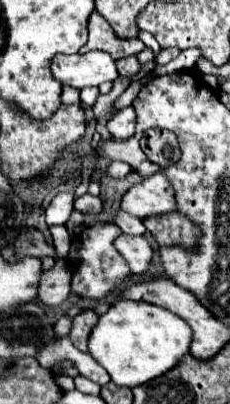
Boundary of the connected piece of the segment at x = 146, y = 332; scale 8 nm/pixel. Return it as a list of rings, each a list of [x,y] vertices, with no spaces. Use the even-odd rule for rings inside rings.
[[[121,299],[91,329],[89,353],[109,373],[115,385],[137,387],[175,367],[189,353],[189,343],[191,329],[181,317],[151,303]]]

